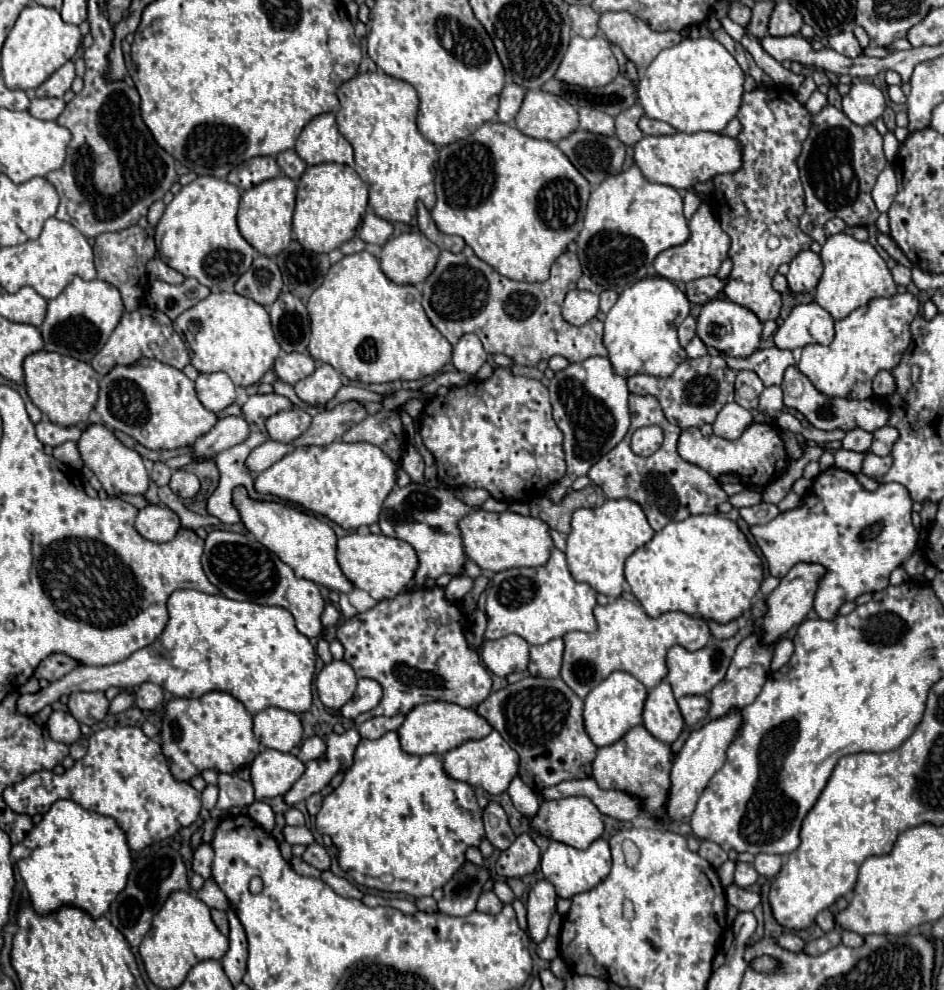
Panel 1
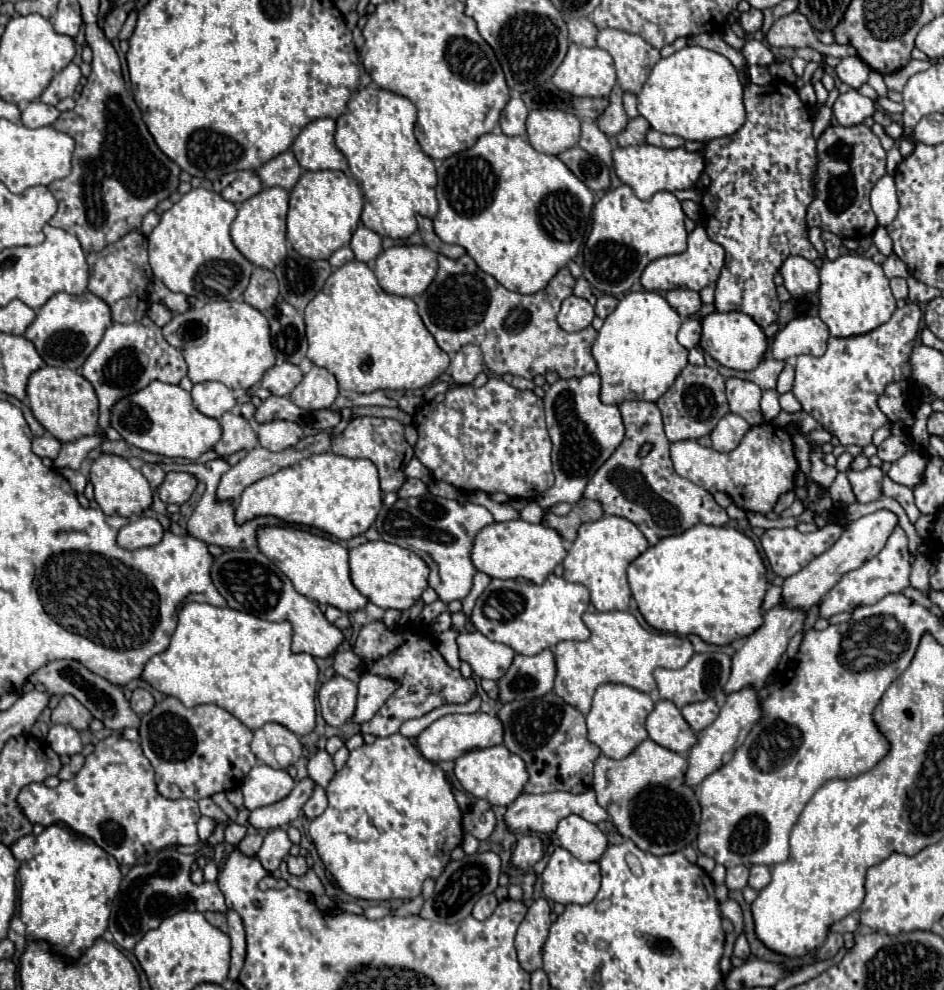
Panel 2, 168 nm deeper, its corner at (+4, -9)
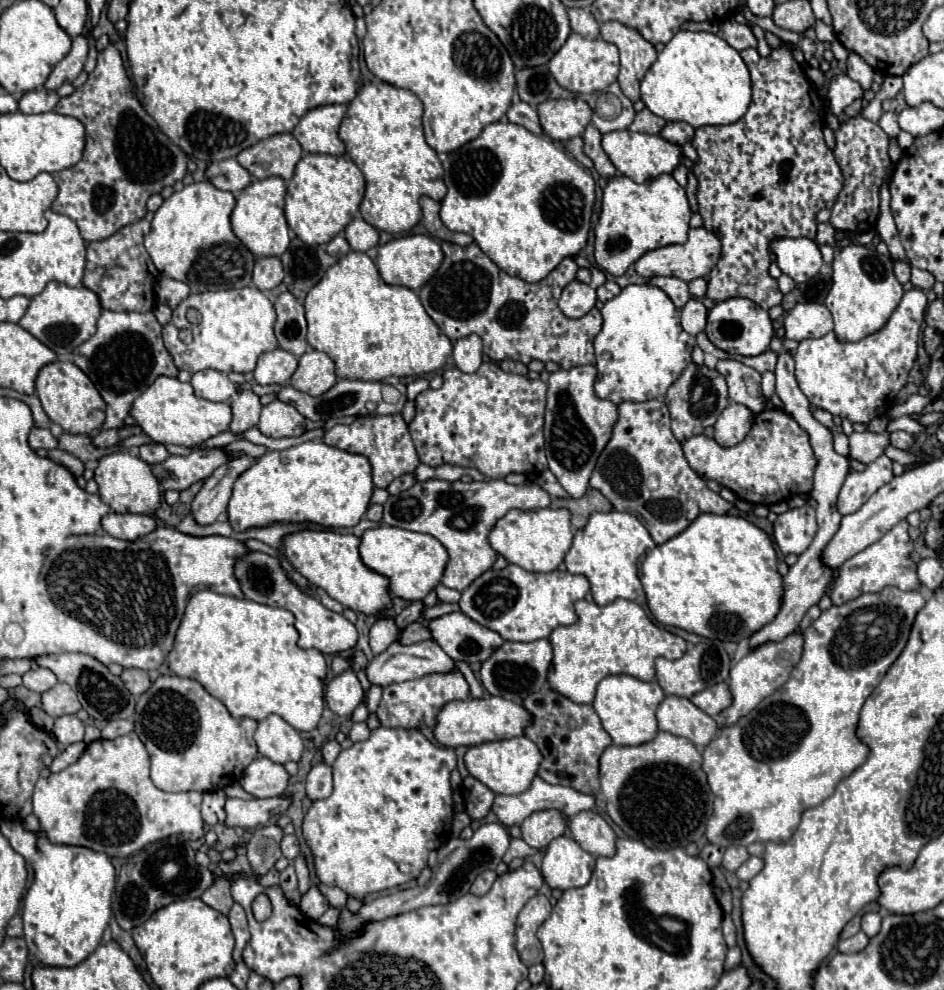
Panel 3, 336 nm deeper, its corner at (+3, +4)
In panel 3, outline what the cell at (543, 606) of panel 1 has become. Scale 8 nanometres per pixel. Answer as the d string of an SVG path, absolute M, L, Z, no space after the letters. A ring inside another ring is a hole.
M506 565L500 571L490 569L482 573L478 579L474 579L472 585L462 591L462 599L458 601L458 605L462 613L466 613L470 619L500 633L504 641L536 641L548 637L560 625L576 623L578 615L574 611L574 603L578 599L584 599L588 591L590 591L590 583L584 575L572 575L568 571L558 571L558 569L550 573L530 573L518 565Z

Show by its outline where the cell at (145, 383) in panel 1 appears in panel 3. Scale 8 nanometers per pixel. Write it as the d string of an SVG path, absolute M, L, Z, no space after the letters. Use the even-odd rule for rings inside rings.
M160 375L156 381L136 397L130 415L136 419L140 429L158 443L174 443L174 445L200 445L206 439L228 429L232 421L228 403L212 403L194 395L190 383L182 383L176 377Z

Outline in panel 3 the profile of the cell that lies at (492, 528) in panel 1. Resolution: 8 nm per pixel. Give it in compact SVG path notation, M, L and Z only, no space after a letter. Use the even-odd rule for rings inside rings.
M512 509L496 521L494 529L488 535L488 541L492 549L512 565L518 565L532 573L554 571L562 563L566 551L572 545L570 513L566 509L534 509L534 511Z

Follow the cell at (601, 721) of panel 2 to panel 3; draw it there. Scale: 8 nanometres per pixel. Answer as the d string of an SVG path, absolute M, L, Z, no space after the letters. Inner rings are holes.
M608 675L598 683L592 707L598 713L606 733L612 737L614 745L642 745L650 741L658 731L654 713L662 699L664 691L656 681L646 683L630 675Z

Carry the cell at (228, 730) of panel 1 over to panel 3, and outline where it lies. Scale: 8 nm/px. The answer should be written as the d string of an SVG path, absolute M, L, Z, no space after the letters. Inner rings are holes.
M176 675L158 677L148 693L142 693L136 703L134 731L152 757L152 781L162 791L212 791L224 789L240 779L240 773L258 757L258 749L250 731L242 727L242 719L234 719L226 705L212 697L198 681Z

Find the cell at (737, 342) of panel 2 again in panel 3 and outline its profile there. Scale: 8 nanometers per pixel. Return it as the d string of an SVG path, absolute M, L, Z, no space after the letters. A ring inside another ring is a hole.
M734 297L716 303L708 311L708 325L706 325L708 339L722 351L730 355L760 355L768 349L770 339L774 337L774 325L768 317L768 311L760 309L754 301L744 297Z

